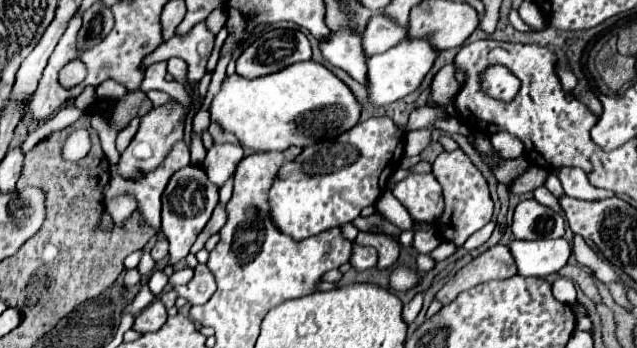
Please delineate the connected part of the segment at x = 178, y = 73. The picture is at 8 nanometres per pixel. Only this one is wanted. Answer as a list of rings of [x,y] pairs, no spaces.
[[[170,59],[170,61],[168,61],[168,73],[170,73],[174,79],[178,79],[178,82],[185,87],[190,87],[190,85],[186,83],[186,61],[182,61],[182,59]]]

